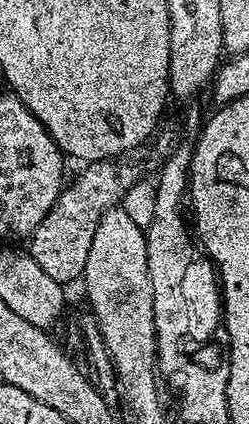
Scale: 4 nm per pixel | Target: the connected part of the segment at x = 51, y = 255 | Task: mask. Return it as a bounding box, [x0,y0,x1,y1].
[28,159,140,286]

